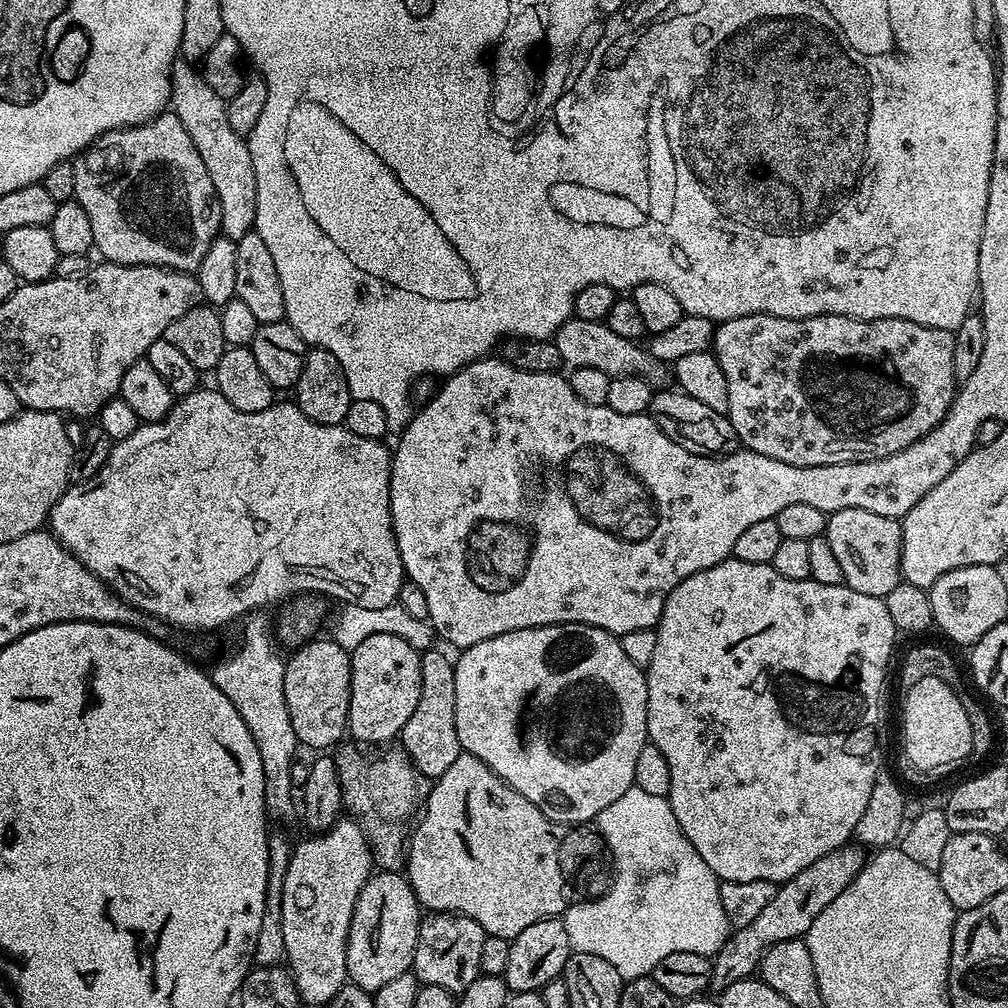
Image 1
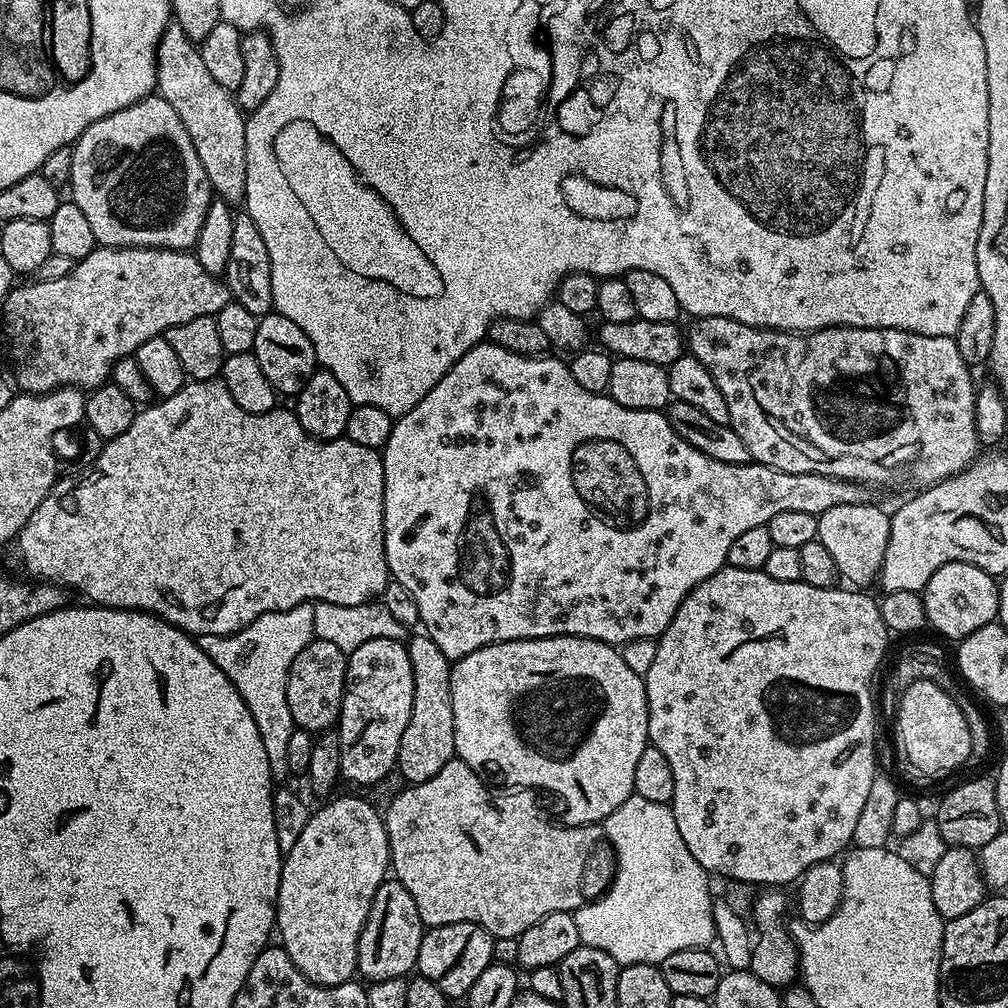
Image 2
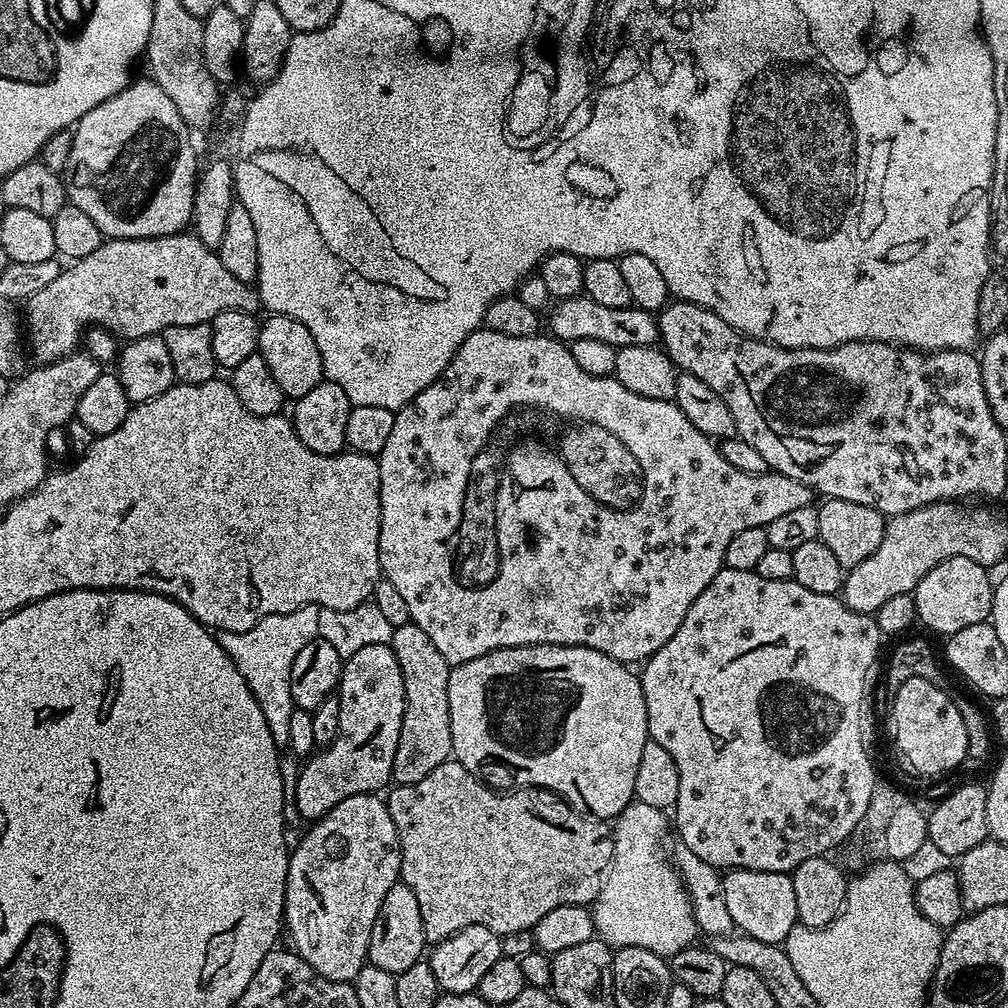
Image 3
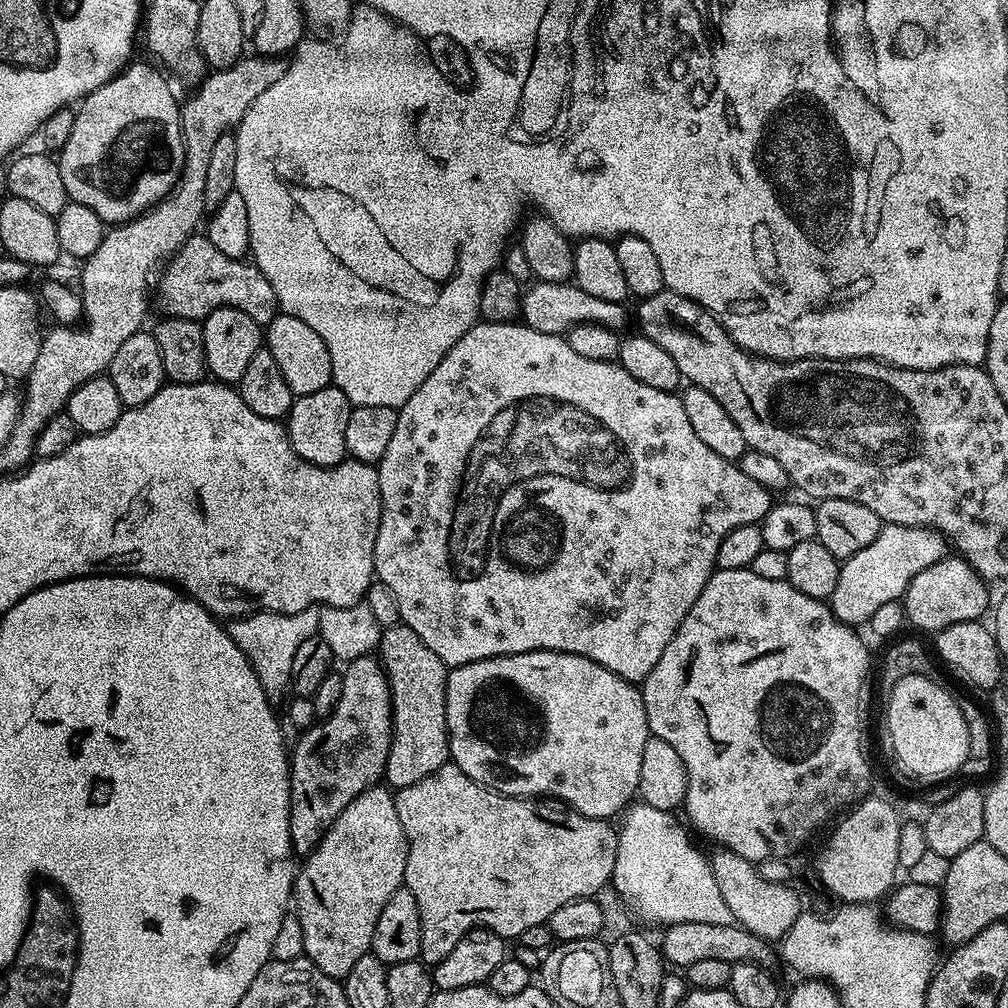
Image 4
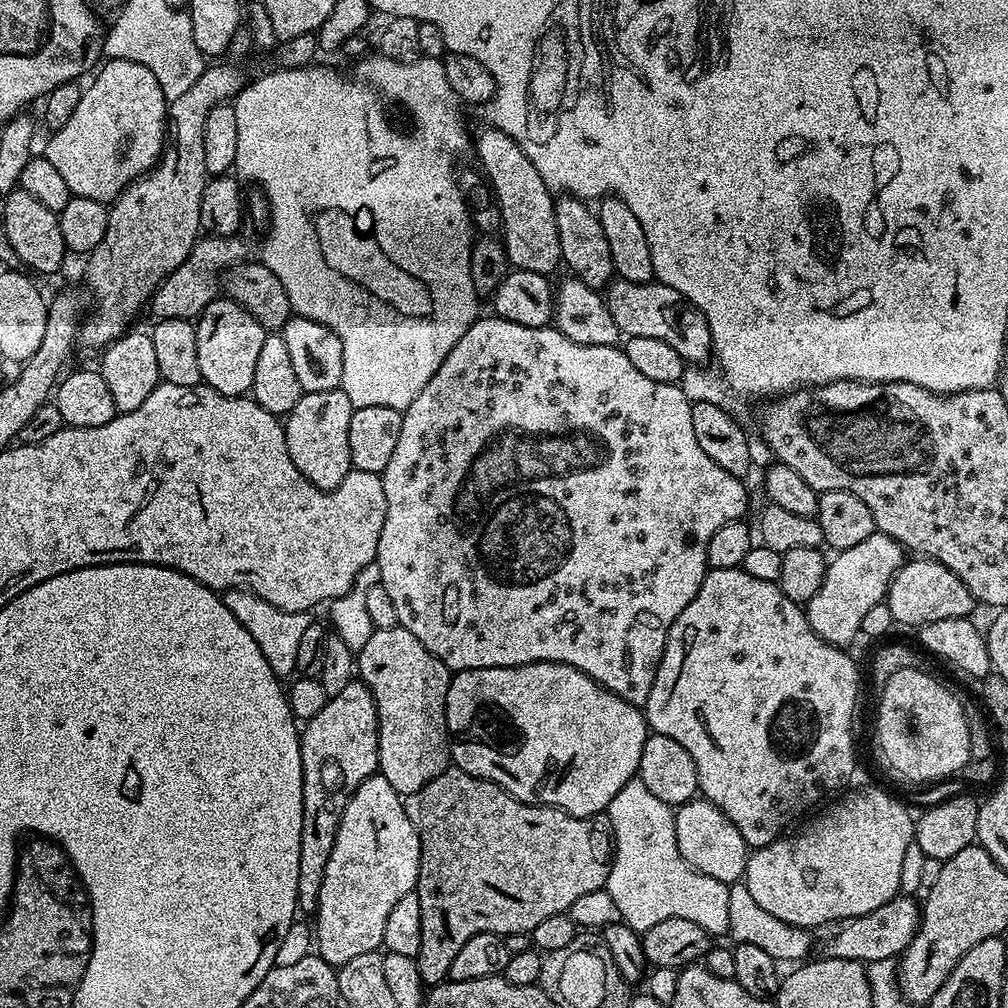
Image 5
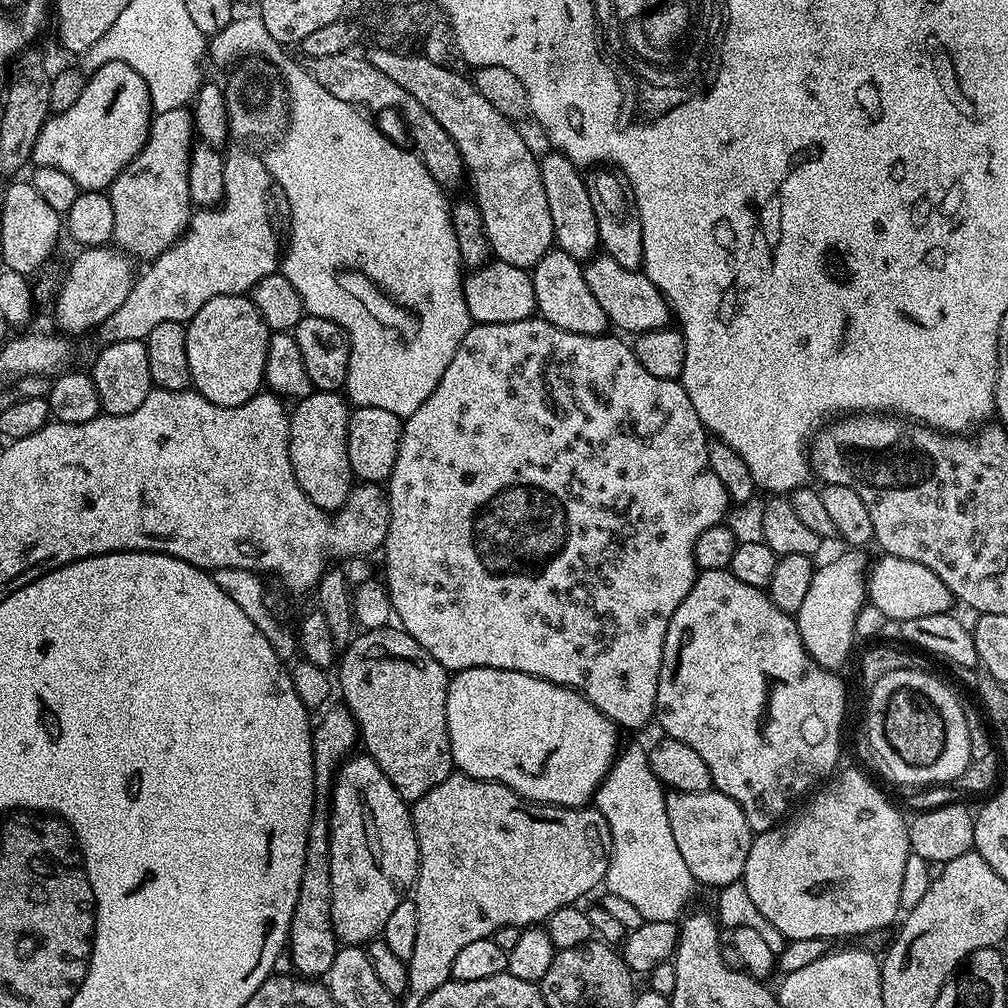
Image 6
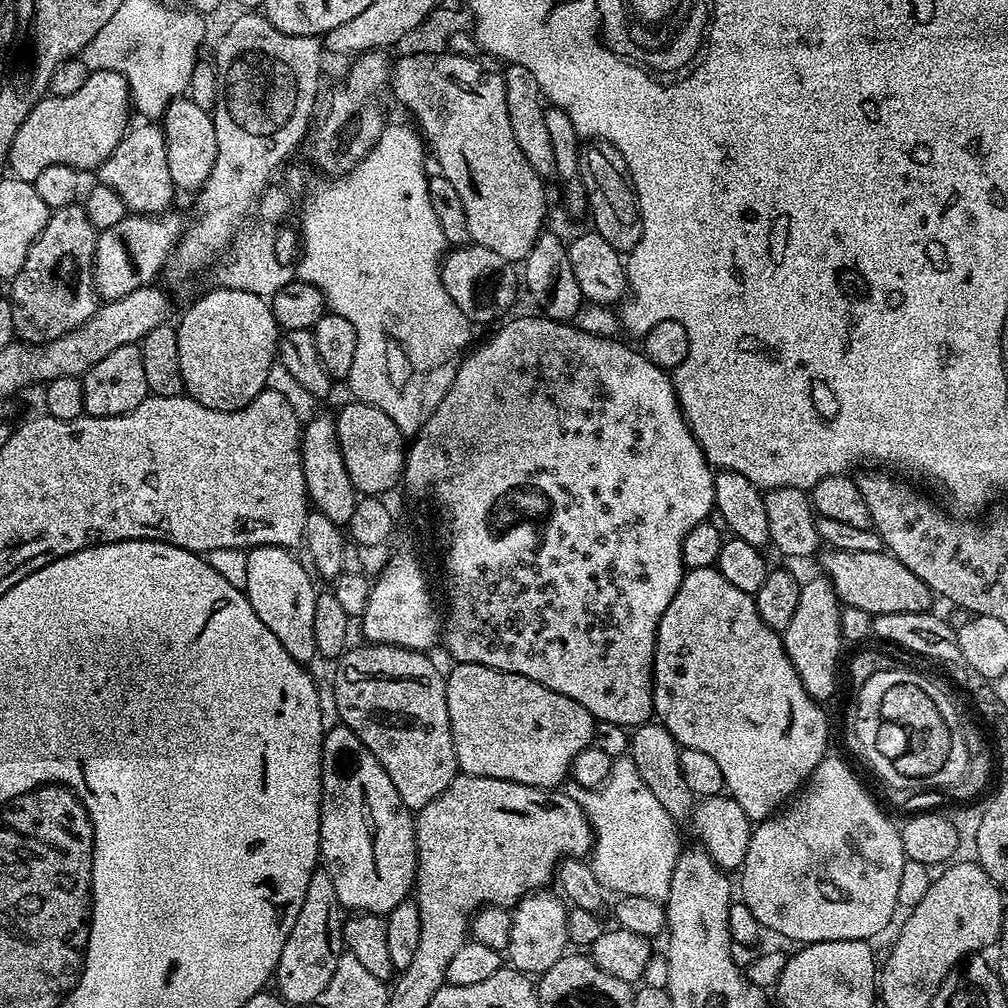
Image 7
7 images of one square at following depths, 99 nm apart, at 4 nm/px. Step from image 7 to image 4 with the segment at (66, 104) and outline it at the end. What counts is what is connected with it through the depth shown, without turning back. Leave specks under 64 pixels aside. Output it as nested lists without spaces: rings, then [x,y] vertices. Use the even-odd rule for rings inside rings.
[[[129,63],[120,69],[115,78],[98,86],[98,90],[79,101],[74,130],[70,133],[64,149],[58,153],[62,182],[66,185],[69,201],[90,206],[90,210],[94,210],[94,214],[98,214],[98,218],[102,218],[108,226],[122,224],[171,196],[173,188],[180,180],[180,171],[184,169],[184,138],[180,130],[181,105],[178,100],[176,104],[171,86],[164,81],[165,73],[159,67],[156,68],[151,68],[148,64]],[[139,120],[153,120],[164,131],[164,136],[120,136],[120,131],[127,124],[136,124]]]

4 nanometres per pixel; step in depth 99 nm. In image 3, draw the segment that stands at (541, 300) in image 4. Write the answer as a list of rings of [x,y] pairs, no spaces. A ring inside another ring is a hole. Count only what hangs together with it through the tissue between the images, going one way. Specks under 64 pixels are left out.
[[[583,294],[572,296],[568,300],[559,301],[555,305],[557,308],[551,309],[552,317],[547,317],[546,324],[550,329],[551,335],[561,342],[571,342],[581,340],[582,338],[594,338],[594,342],[606,342],[606,346],[614,346],[616,349],[626,346],[650,346],[656,344],[660,338],[660,326],[657,317],[651,312],[642,310],[638,307],[623,308],[622,310],[613,310],[611,306],[602,306],[594,302],[590,297]]]

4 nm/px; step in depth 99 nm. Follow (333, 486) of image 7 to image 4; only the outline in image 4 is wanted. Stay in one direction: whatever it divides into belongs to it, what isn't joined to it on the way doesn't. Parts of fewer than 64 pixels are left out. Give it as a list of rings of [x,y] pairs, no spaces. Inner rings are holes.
[[[335,386],[318,390],[293,399],[292,409],[286,417],[286,431],[292,449],[306,462],[323,468],[333,468],[348,456],[346,450],[346,422],[350,422],[353,405],[349,404],[346,394]]]

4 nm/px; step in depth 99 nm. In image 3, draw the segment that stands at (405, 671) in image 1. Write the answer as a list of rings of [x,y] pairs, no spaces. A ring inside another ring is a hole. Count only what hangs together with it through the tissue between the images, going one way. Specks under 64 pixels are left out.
[[[391,643],[365,646],[345,659],[338,695],[340,713],[334,742],[326,750],[308,756],[305,768],[296,776],[294,803],[308,822],[321,820],[338,802],[354,794],[376,794],[381,791],[379,788],[389,787],[406,702],[402,666],[394,658]]]

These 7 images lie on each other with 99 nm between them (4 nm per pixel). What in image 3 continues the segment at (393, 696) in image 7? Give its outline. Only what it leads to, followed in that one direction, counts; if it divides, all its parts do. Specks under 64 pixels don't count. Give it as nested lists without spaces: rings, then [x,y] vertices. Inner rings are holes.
[[[409,622],[393,630],[391,640],[394,658],[402,666],[404,679],[404,713],[402,714],[402,734],[398,734],[398,750],[394,750],[392,780],[396,784],[422,782],[430,770],[438,770],[442,762],[452,756],[452,735],[450,734],[450,698],[448,683],[452,668],[442,658],[438,646],[430,642],[417,624]]]

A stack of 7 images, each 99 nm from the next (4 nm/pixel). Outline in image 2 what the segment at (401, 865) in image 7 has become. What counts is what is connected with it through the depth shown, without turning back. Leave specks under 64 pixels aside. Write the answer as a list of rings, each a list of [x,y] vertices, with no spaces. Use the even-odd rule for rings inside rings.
[[[340,796],[309,815],[298,842],[294,842],[292,849],[283,853],[283,857],[276,899],[275,931],[278,936],[280,932],[279,943],[286,950],[290,962],[294,962],[310,982],[325,986],[348,983],[358,972],[358,938],[362,934],[362,926],[366,926],[374,894],[378,894],[378,886],[384,884],[390,872],[390,842],[383,815],[378,808],[376,812],[370,801],[360,796]]]

